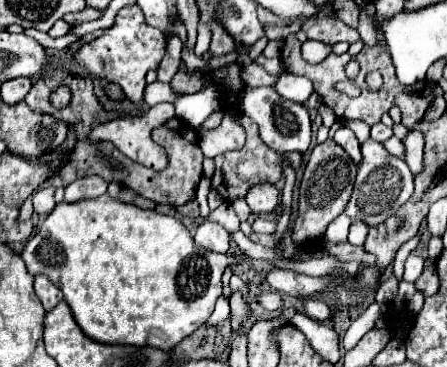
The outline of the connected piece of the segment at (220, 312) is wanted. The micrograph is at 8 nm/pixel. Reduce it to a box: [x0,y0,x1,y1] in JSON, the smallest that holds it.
[205,296,229,328]

